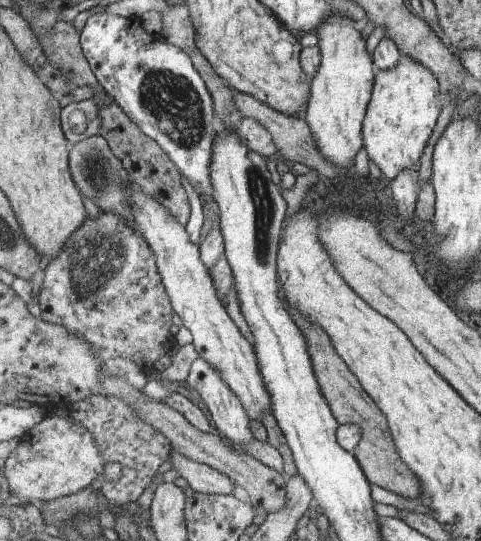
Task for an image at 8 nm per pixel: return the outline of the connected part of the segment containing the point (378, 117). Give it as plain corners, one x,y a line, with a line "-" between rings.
400,54
395,67
377,71
361,135
368,160
375,163
379,173
387,179
392,180
403,169
418,169
423,149
439,115
439,99
441,95
435,75
409,56

